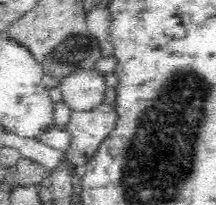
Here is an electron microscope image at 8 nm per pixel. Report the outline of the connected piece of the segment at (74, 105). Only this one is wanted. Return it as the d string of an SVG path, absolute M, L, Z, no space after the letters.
M95 68L76 71L62 81L63 103L73 112L96 109L106 95L106 80Z

